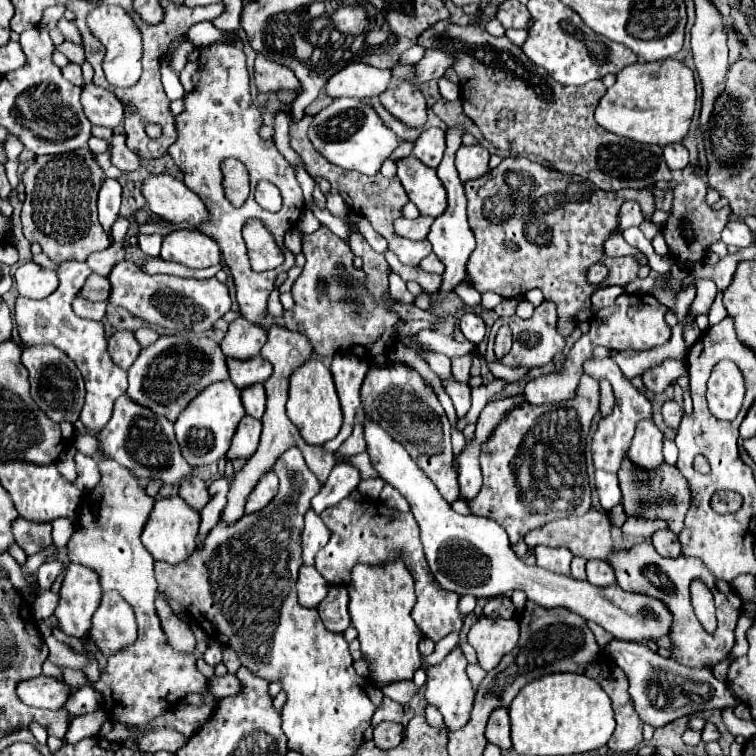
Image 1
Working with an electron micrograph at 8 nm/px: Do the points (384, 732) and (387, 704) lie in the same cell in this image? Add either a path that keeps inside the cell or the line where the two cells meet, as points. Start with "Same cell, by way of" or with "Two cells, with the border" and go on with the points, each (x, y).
Two cells, with the border (374, 727), (376, 727), (378, 724), (380, 724), (380, 722), (383, 721), (392, 721), (395, 723), (402, 724)

